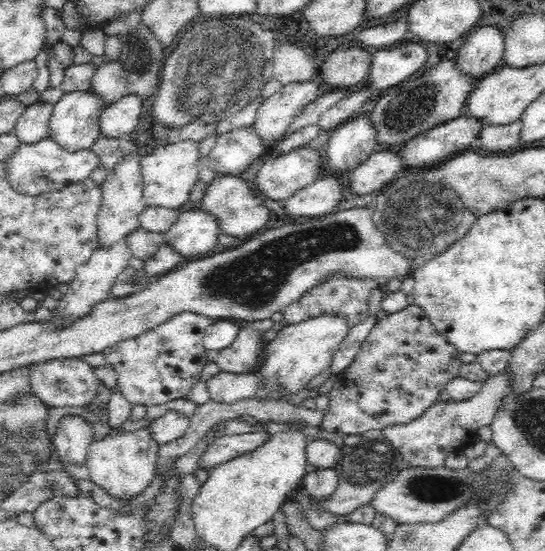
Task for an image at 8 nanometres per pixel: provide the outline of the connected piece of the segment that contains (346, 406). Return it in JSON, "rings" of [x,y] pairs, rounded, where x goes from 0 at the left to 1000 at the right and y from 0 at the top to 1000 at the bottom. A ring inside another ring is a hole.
{"rings":[[[763,552],[750,554],[738,564],[692,581],[661,639],[620,679],[620,690],[613,691],[611,704],[598,715],[604,735],[591,750],[585,775],[594,782],[622,784],[633,791],[756,766],[804,724],[807,710],[818,706],[829,688],[840,684],[844,659],[844,641],[822,623],[815,608],[806,608],[796,599],[782,566]]]}

